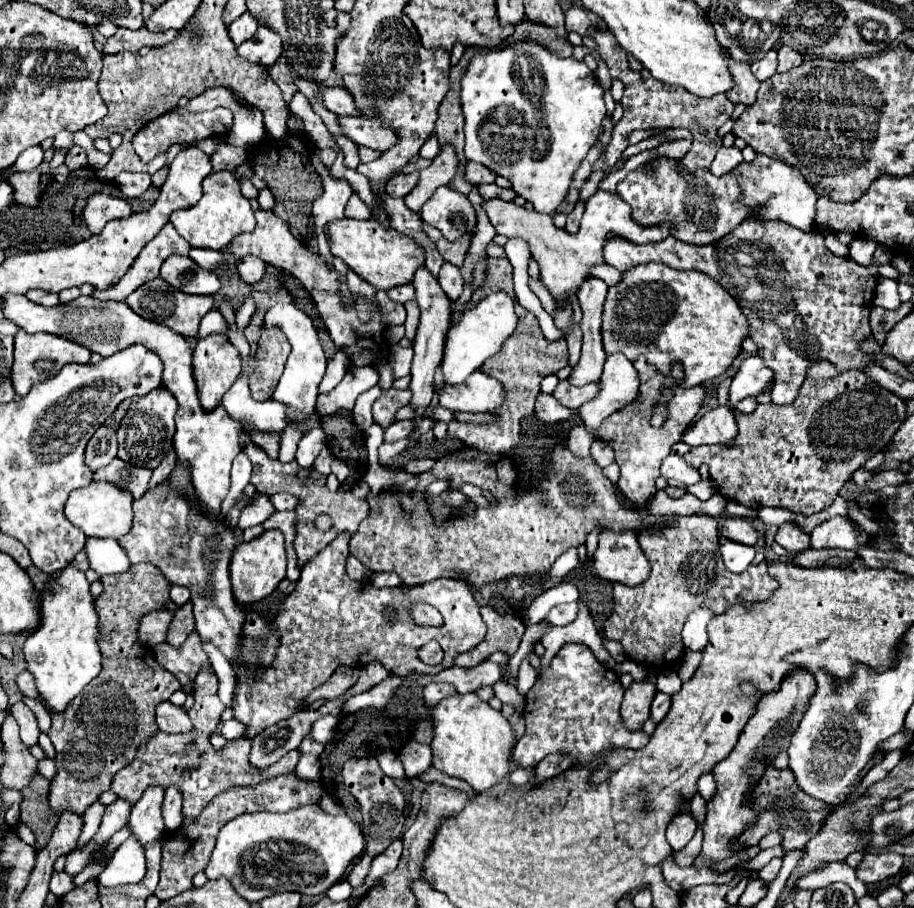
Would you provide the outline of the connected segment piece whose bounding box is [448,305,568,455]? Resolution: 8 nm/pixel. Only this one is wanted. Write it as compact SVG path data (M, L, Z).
M516 305L516 315L518 315L518 327L514 331L514 335L510 335L510 339L506 339L504 347L500 349L498 355L490 357L484 365L482 371L486 375L496 377L504 389L506 389L506 401L500 407L498 421L492 425L474 425L474 423L460 423L460 421L452 421L448 425L448 433L450 437L460 439L462 443L466 443L468 447L474 447L478 451L486 451L486 453L504 453L508 455L520 441L520 429L522 429L522 419L526 415L534 413L534 401L536 395L540 393L540 381L550 375L550 373L558 373L562 367L568 365L568 349L566 349L566 341L556 341L556 343L548 343L540 331L540 325L536 321L536 317L532 313L528 313L526 309L522 309L520 305Z

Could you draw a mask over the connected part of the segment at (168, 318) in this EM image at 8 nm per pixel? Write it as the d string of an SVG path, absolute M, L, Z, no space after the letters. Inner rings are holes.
M156 277L152 279L150 283L144 283L142 287L138 287L136 291L132 291L128 297L126 297L126 303L128 307L142 315L144 319L150 319L150 321L156 321L156 323L162 323L166 327L170 327L172 331L184 335L184 337L196 337L196 331L198 331L198 325L200 325L200 319L214 307L214 299L208 297L208 295L188 295L188 293L182 293L174 287L170 287L164 279Z

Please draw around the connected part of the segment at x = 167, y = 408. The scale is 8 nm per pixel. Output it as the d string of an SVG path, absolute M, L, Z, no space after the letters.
M158 387L150 391L150 395L144 395L136 401L132 401L130 409L126 411L120 427L118 427L118 457L122 461L128 461L136 467L148 467L156 469L160 461L168 455L172 449L172 439L174 439L174 415L178 411L178 403L174 395L164 391L164 387Z

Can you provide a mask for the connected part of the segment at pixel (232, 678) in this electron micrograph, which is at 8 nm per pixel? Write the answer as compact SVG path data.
M204 643L202 649L208 653L208 657L212 661L212 667L216 671L216 677L218 677L218 697L220 697L220 701L226 707L232 707L234 693L236 693L236 685L238 685L236 673L232 671L232 665L224 659L224 655L214 645Z

